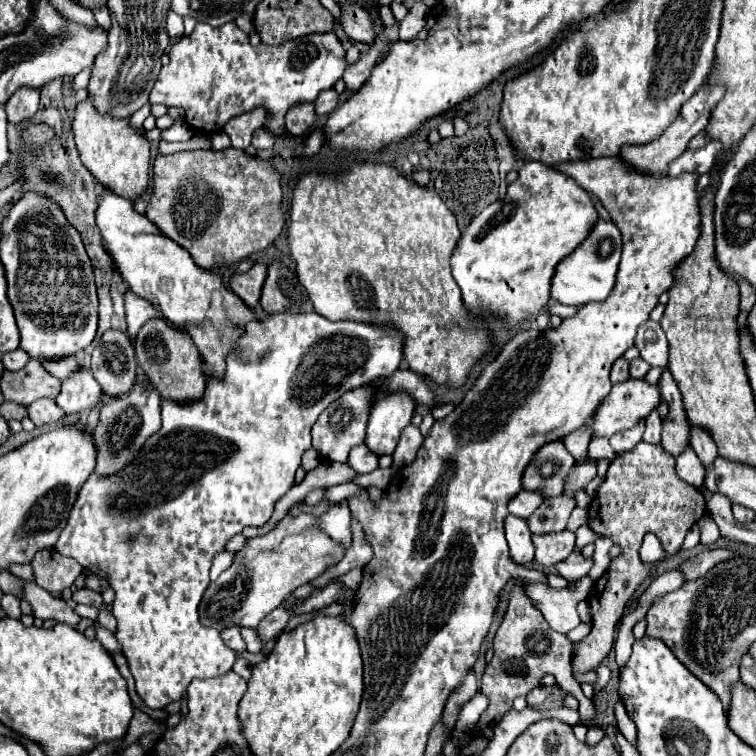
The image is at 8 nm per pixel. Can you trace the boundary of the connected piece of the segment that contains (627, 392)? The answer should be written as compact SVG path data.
M628 379L628 381L616 383L612 387L612 391L602 399L598 409L586 419L584 425L594 431L592 437L612 437L614 433L636 425L638 419L646 419L658 403L660 403L660 393L658 393L656 385L650 385L644 379Z

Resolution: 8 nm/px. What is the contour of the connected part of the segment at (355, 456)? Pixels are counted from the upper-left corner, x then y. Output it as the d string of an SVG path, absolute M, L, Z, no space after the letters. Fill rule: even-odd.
M358 445L352 449L352 453L348 457L348 465L352 465L352 469L356 469L356 473L370 473L378 467L378 455L372 453L366 445Z

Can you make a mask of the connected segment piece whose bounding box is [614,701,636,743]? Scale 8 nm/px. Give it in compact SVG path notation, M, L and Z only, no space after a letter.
M622 701L616 703L614 715L616 715L616 727L618 727L618 731L620 731L630 743L634 743L634 739L636 739L636 727L634 727L632 719L628 717L628 711L624 709L624 703L622 703Z

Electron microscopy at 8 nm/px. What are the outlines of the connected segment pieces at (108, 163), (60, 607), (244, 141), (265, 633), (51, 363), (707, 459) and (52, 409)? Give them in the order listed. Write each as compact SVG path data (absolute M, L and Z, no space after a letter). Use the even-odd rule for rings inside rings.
M88 97L76 105L72 129L84 167L88 167L88 171L94 173L102 185L108 185L114 193L132 201L144 193L150 171L150 141L144 133L130 125L130 119L118 119L108 113L100 113L94 107L92 97Z
M20 579L20 583L22 583L22 597L20 599L28 601L32 605L34 617L56 619L56 621L66 623L70 627L74 627L80 621L80 617L68 607L68 603L64 599L54 597L46 589L40 589L40 585L36 585L34 581Z
M256 107L244 115L238 115L234 119L230 119L226 125L224 125L224 133L230 137L232 141L232 147L236 149L246 149L250 145L250 139L252 139L252 133L254 129L262 127L266 123L266 109L264 107Z
M284 605L276 607L276 609L274 609L272 613L268 613L268 617L264 617L264 621L256 627L256 633L258 633L260 641L264 643L264 641L268 641L268 639L276 639L276 637L284 631L284 627L288 625L288 621L290 621L290 617L288 617L288 613L286 613L286 607L284 607Z
M70 355L70 357L58 357L58 359L42 359L42 367L54 377L64 379L68 377L68 373L74 373L80 367L80 363L76 357Z
M690 425L690 445L698 453L704 465L710 465L716 457L716 441L712 439L708 429L700 429L700 425Z
M42 397L42 399L34 401L32 405L28 405L26 409L28 409L28 417L32 419L32 423L36 427L46 425L46 423L54 423L54 421L60 421L66 415L62 409L58 409L56 401L50 399L50 397Z

